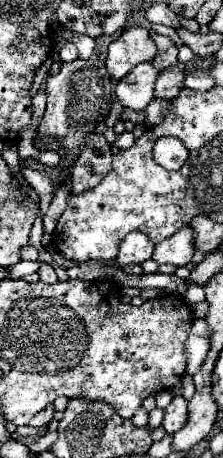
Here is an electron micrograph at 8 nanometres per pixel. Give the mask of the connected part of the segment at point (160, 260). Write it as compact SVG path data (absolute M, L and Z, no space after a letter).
M182 227L178 233L168 237L166 241L155 245L152 259L158 264L176 264L186 266L191 262L195 249L192 247L192 229Z

